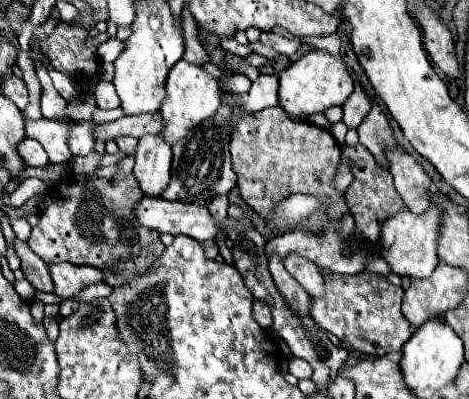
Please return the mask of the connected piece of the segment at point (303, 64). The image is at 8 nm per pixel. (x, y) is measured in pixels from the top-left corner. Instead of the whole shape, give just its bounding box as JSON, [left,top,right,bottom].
[279,50,353,114]

